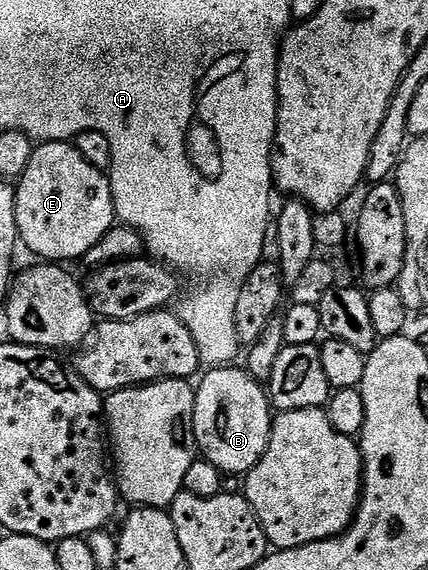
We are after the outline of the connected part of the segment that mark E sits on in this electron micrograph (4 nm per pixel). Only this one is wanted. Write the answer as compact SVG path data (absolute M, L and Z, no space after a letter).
M40 142L32 149L30 166L21 174L16 189L19 243L44 262L79 261L117 223L111 179L82 158L75 143Z

